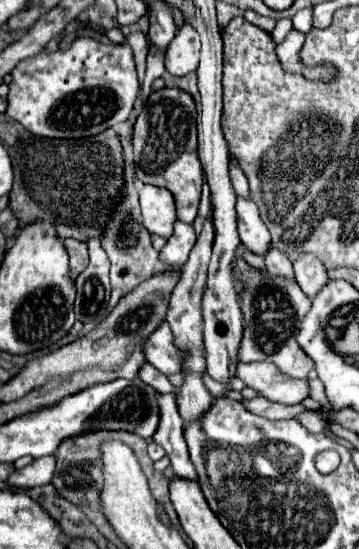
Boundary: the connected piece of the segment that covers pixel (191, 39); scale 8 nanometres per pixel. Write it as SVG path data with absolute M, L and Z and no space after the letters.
M184 24L172 44L168 46L164 66L172 76L186 76L198 68L200 62L200 36L194 26Z

